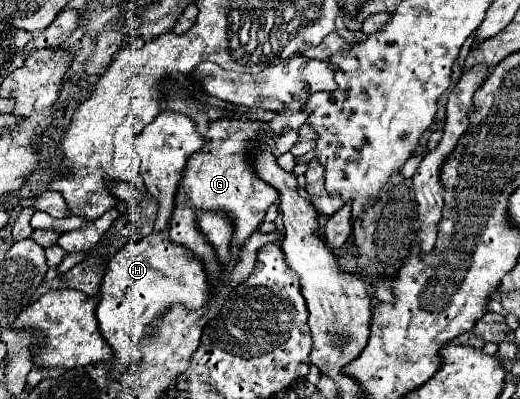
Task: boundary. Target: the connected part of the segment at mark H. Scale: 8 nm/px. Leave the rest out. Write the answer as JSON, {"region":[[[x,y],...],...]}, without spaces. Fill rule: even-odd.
{"region":[[[167,229],[123,245],[107,263],[97,305],[99,329],[115,353],[115,361],[109,371],[111,377],[119,377],[133,361],[139,359],[139,341],[145,335],[145,327],[161,317],[173,303],[185,303],[189,309],[199,309],[211,295],[213,287],[209,285],[205,267],[201,267],[201,261],[193,251],[173,243]]]}

